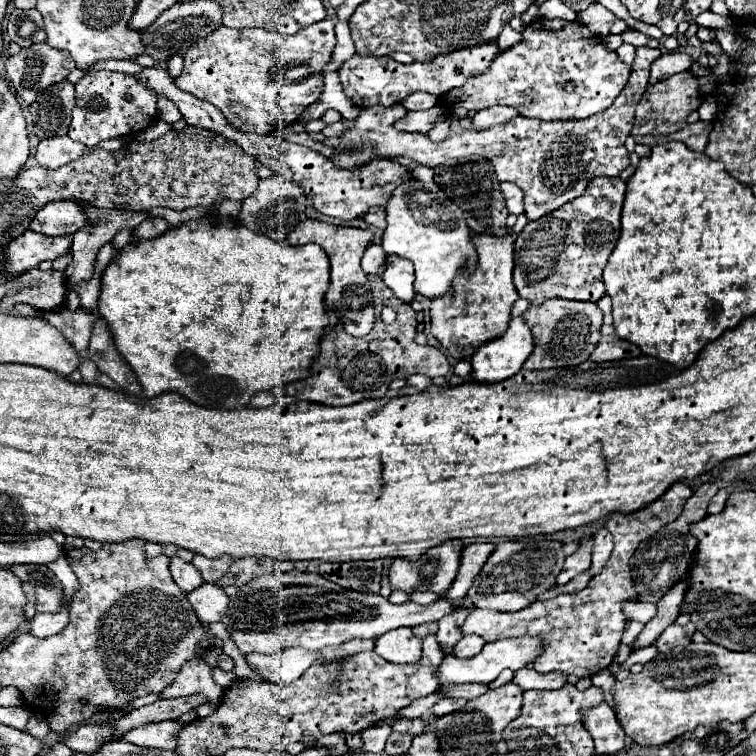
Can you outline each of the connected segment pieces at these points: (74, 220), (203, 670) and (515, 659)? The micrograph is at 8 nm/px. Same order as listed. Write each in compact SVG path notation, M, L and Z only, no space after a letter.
M49 202L31 220L31 230L45 236L69 236L85 226L85 218L75 202Z
M193 658L183 666L179 676L171 686L167 686L163 692L159 692L161 698L179 698L179 696L191 696L201 694L211 704L220 702L223 688L216 685L212 678L212 668L202 659Z
M507 638L507 640L497 640L491 644L485 644L481 654L477 654L475 658L467 658L467 660L459 660L455 656L445 656L439 670L435 672L439 684L465 684L465 682L483 682L483 684L491 684L503 668L511 668L511 670L519 670L525 664L533 662L539 656L539 650L543 648L543 642L539 638Z

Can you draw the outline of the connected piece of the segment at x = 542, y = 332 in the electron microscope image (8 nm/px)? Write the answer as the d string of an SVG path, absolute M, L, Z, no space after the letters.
M553 298L539 306L529 306L523 312L523 320L533 332L535 350L531 358L523 364L525 370L547 370L547 368L571 368L589 358L601 334L599 328L603 324L603 314L597 304L579 302L579 300L563 300Z

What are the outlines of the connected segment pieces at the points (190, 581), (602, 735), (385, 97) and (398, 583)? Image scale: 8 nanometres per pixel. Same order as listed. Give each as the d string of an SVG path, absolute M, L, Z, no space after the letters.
M173 556L173 558L171 558L169 570L171 570L171 576L173 576L175 584L177 584L183 592L191 592L191 590L195 590L197 586L203 584L203 578L201 578L199 570L197 570L191 562L181 560L179 556Z
M607 702L589 708L587 714L583 714L583 722L595 740L597 754L617 754L625 746L625 732L617 724L617 716Z
M491 42L491 44L479 44L479 46L455 50L451 54L433 58L427 64L413 62L409 66L399 64L389 56L375 58L375 56L355 54L343 62L343 66L337 70L337 76L343 86L345 96L351 100L353 106L357 106L357 108L369 108L375 104L393 106L393 104L403 102L403 98L407 98L411 92L417 92L417 90L429 92L435 96L443 96L447 90L451 90L455 86L463 86L469 76L485 72L497 52L499 52L499 46L495 42Z
M455 540L455 542L443 542L443 546L435 546L435 550L427 550L427 554L423 554L423 558L417 558L415 562L407 560L407 558L393 558L391 562L391 568L389 568L389 582L391 582L391 590L403 590L407 594L411 592L417 592L417 590L423 590L423 592L435 592L437 596L443 596L447 592L447 586L451 586L455 574L457 574L457 568L459 568L459 552L463 548L463 544L469 544L469 542L463 542L463 540Z

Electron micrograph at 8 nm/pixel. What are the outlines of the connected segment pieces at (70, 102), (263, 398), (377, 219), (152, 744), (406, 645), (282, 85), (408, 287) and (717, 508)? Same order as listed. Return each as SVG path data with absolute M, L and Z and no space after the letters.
M63 80L39 92L37 100L29 106L33 134L43 140L51 136L65 136L71 124L71 110L75 108L75 88Z
M269 390L267 392L259 392L249 400L251 408L265 408L265 406L271 406L271 404L275 404L275 396Z
M373 206L365 216L363 220L369 224L369 226L375 226L375 228L385 228L385 208L383 206Z
M157 722L149 726L139 726L135 730L129 730L121 740L145 746L145 748L161 748L161 750L173 750L177 744L177 734L183 728L181 722Z
M395 628L375 640L373 650L389 662L417 662L421 658L421 638L413 636L409 628Z
M323 20L315 22L307 28L301 28L293 36L283 36L279 32L263 30L263 28L243 28L243 30L233 30L227 26L217 28L213 34L207 38L195 42L183 56L183 72L175 78L175 84L213 104L215 108L221 110L221 114L227 118L235 130L241 132L255 132L255 134L269 134L287 128L293 124L301 112L319 100L323 92L323 66L331 60L331 52L335 48L335 24L333 20Z
M387 256L387 268L381 274L381 280L387 288L393 290L397 298L403 302L413 302L415 290L413 290L413 264L399 256Z
M721 488L721 490L715 494L715 498L711 498L707 512L709 512L709 514L719 514L719 512L725 508L725 500L727 500L727 492L725 492L725 488Z

